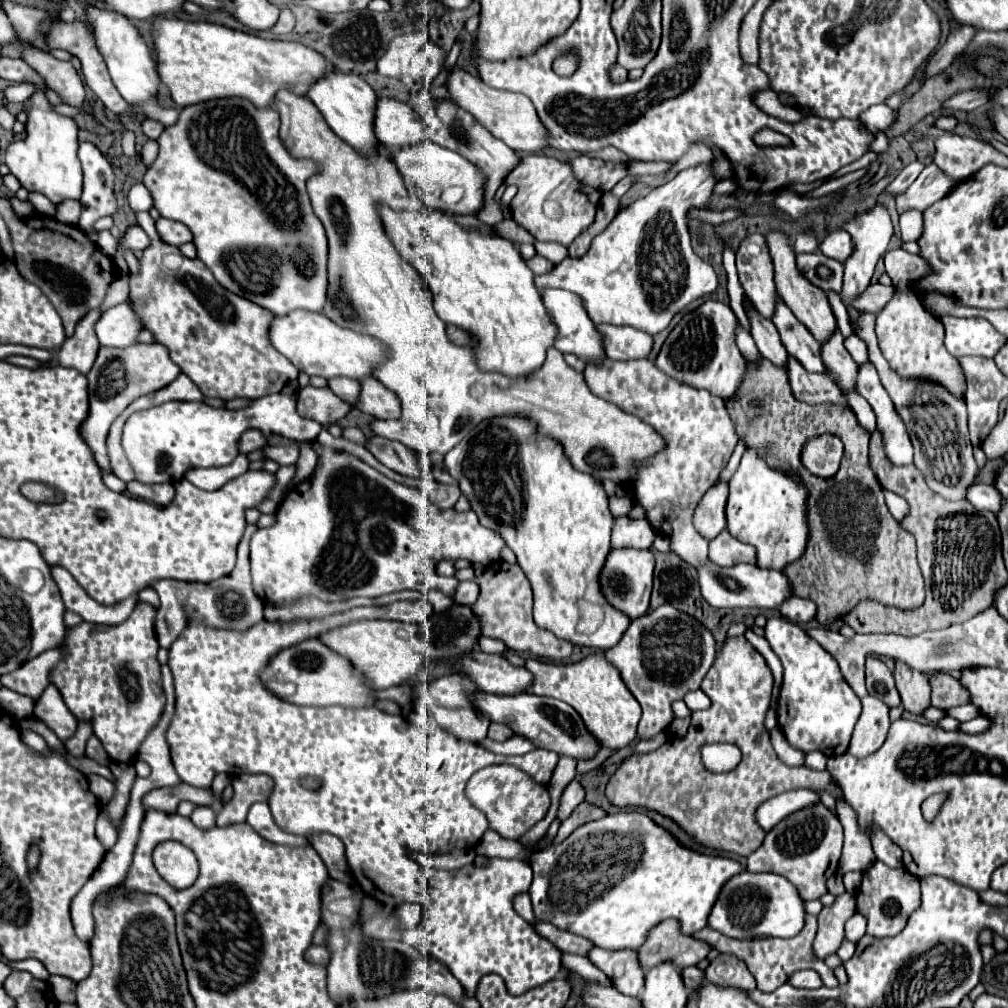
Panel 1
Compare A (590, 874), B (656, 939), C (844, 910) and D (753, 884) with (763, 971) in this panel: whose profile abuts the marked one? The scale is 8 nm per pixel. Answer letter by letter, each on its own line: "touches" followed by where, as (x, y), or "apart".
A: touches (699, 930)
B: touches (701, 941)
C: touches (813, 942)
D: touches (757, 938)

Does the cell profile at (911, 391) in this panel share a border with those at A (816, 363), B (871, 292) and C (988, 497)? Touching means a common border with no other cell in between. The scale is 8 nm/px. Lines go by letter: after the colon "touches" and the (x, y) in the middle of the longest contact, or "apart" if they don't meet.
A: apart
B: touches (869, 312)
C: touches (968, 488)

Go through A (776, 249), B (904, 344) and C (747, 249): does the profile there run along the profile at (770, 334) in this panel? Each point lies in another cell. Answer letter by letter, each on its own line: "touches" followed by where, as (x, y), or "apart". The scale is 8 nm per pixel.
A: apart
B: apart
C: touches (757, 310)

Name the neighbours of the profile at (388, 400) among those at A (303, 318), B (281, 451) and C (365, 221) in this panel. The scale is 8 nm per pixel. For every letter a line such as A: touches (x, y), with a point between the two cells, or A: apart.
A: touches (365, 376)
B: apart
C: touches (387, 388)

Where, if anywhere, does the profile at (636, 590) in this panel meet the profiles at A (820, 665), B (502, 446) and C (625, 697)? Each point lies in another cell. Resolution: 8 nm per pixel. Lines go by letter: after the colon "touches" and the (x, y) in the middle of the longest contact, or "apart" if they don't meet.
A: apart
B: touches (604, 595)
C: apart

